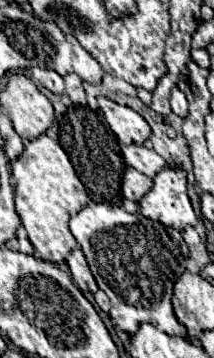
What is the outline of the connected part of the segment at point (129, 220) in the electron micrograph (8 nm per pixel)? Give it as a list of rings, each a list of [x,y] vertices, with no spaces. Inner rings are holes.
[[[108,202],[82,208],[70,218],[70,230],[80,244],[98,286],[108,294],[114,306],[110,310],[110,320],[116,330],[136,334],[140,324],[148,322],[170,336],[190,338],[172,308],[172,288],[186,270],[184,260],[188,258],[188,246],[178,230],[166,228],[160,222],[156,224],[140,214],[128,214],[124,208]]]

